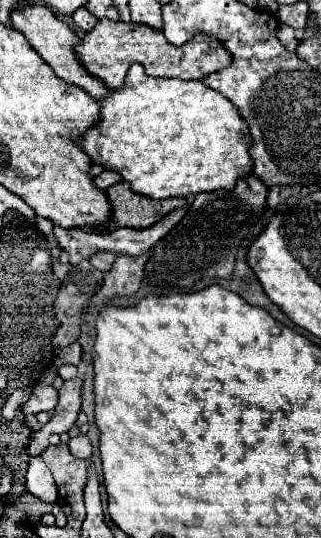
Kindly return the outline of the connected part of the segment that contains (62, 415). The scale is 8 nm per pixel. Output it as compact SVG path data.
M69 379L63 383L63 387L59 389L59 403L55 407L55 415L43 427L43 431L67 433L75 425L77 415L81 411L81 387L83 387L81 379Z

